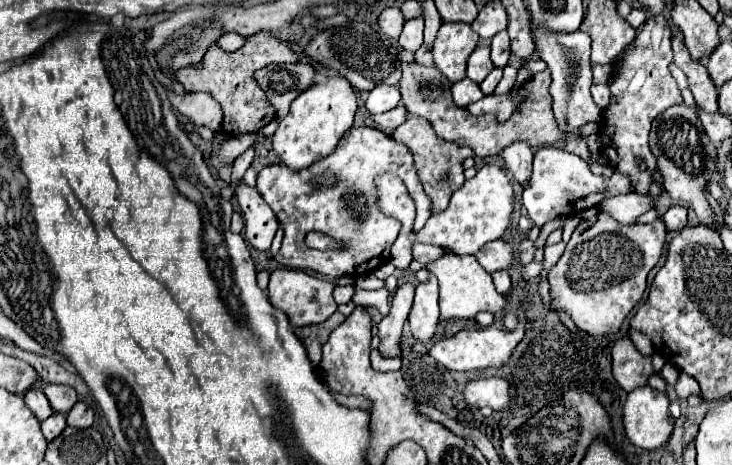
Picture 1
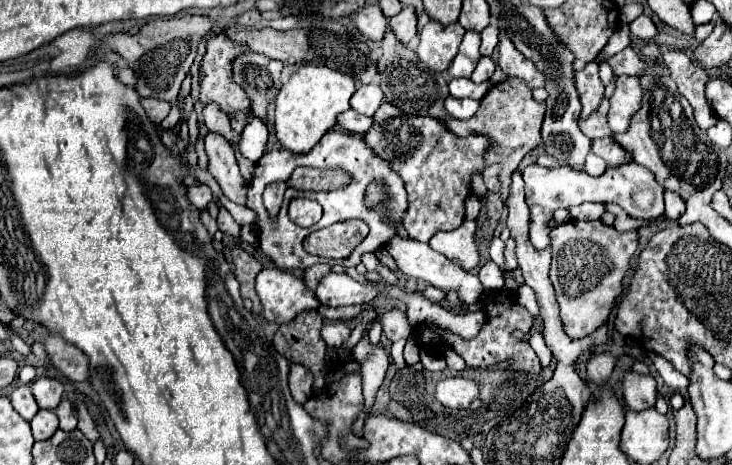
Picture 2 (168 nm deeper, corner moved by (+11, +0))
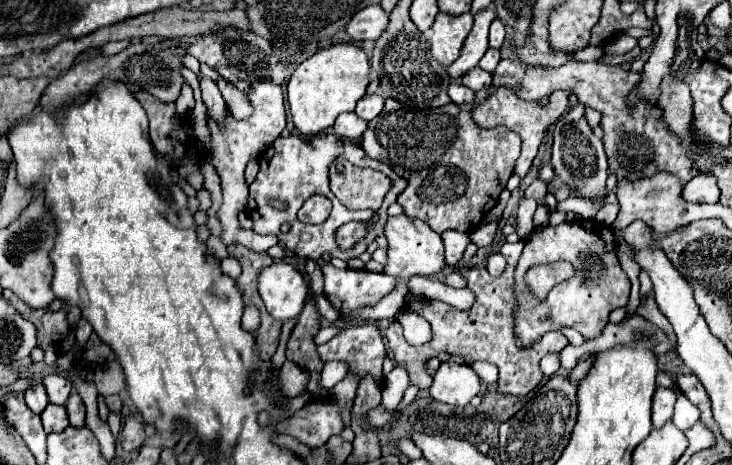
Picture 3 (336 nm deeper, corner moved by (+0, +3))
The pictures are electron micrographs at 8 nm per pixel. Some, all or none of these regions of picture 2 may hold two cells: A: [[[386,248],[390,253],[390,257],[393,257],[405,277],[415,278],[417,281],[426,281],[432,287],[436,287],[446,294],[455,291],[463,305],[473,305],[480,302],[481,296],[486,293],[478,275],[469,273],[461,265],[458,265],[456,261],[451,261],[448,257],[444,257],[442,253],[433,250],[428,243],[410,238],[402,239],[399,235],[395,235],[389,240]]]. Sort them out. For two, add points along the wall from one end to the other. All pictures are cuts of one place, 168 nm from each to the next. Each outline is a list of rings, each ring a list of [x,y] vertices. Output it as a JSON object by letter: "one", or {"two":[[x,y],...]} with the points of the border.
{"A":"one"}

